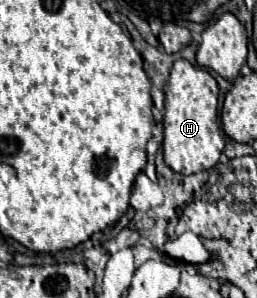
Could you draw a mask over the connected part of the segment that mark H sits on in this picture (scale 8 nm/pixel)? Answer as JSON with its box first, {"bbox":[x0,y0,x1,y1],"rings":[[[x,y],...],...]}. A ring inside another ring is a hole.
{"bbox":[163,59,225,175],"rings":[[[187,59],[175,61],[169,77],[169,85],[165,89],[165,117],[163,117],[163,157],[165,163],[181,175],[199,173],[211,169],[225,147],[223,137],[219,135],[217,125],[217,97],[219,87],[209,71],[191,65]]]}

